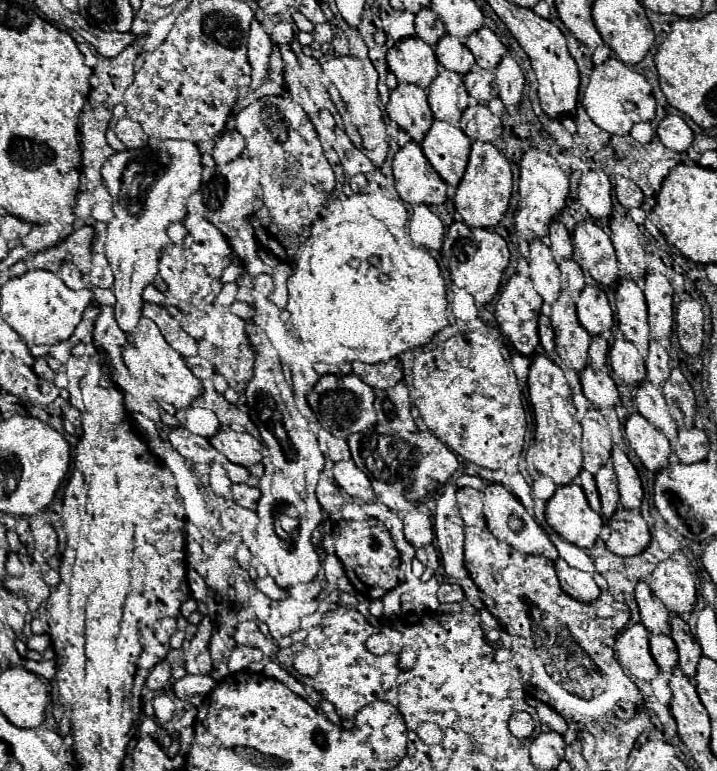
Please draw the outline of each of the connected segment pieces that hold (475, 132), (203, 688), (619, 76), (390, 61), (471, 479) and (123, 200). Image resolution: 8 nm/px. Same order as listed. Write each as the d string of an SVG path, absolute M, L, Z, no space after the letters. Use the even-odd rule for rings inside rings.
M477 101L477 103L469 105L467 109L463 109L457 125L465 133L469 133L481 141L491 141L493 137L497 137L501 133L501 119L483 101Z
M187 673L183 679L175 681L173 692L177 698L199 706L208 697L213 687L215 687L215 681L211 681L211 675Z
M611 57L607 63L595 65L591 71L591 81L585 87L583 105L589 117L607 133L625 135L629 127L637 121L651 121L657 109L657 101L653 97L653 87L645 75L629 69L621 59Z
M417 35L399 37L387 49L387 65L401 81L413 81L427 87L439 73L439 59L431 43Z
M459 475L459 477L455 479L455 485L457 485L457 487L473 487L473 489L477 489L477 491L483 491L487 483L485 483L479 475Z
M149 139L147 145L143 145L143 147L127 147L123 151L115 151L101 165L103 183L107 185L109 193L113 195L113 219L109 221L109 227L107 227L107 261L115 275L115 289L113 289L115 307L113 309L115 309L115 321L117 321L119 329L125 333L129 345L135 345L135 341L137 341L141 293L145 287L155 283L155 265L159 261L163 247L169 243L165 229L171 221L181 221L183 215L187 213L187 209L185 209L187 197L199 187L201 171L203 171L201 151L189 139L183 139L183 141ZM129 207L139 207L139 211L133 213Z

